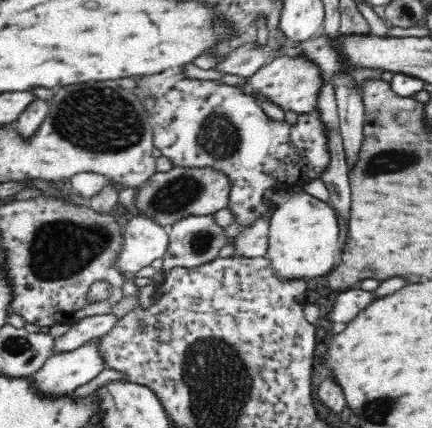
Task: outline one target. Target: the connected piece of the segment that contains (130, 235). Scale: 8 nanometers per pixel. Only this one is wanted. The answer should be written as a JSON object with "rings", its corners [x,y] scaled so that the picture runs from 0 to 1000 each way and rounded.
{"rings":[[[315,505],[306,509],[282,544],[287,563],[264,605],[264,626],[301,645],[356,605],[375,603],[389,577],[389,535],[347,509]]]}

